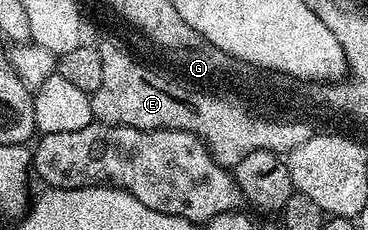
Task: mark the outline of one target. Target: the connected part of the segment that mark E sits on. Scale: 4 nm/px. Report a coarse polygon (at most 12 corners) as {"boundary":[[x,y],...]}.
{"boundary":[[119,52],[90,98],[95,122],[188,131],[227,167],[289,155],[305,120],[248,117]]}

